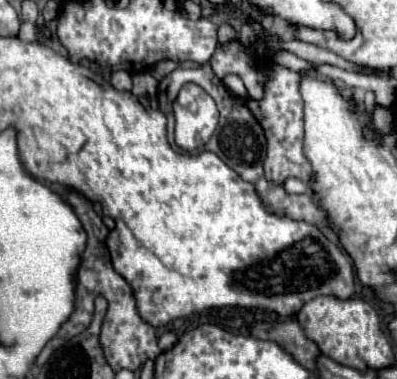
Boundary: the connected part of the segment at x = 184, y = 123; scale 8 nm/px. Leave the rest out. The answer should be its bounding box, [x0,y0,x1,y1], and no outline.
[174,84,218,152]

